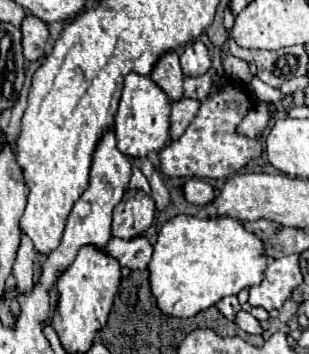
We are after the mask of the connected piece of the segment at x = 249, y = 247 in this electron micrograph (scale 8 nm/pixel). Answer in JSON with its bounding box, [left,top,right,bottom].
[149,214,265,318]

